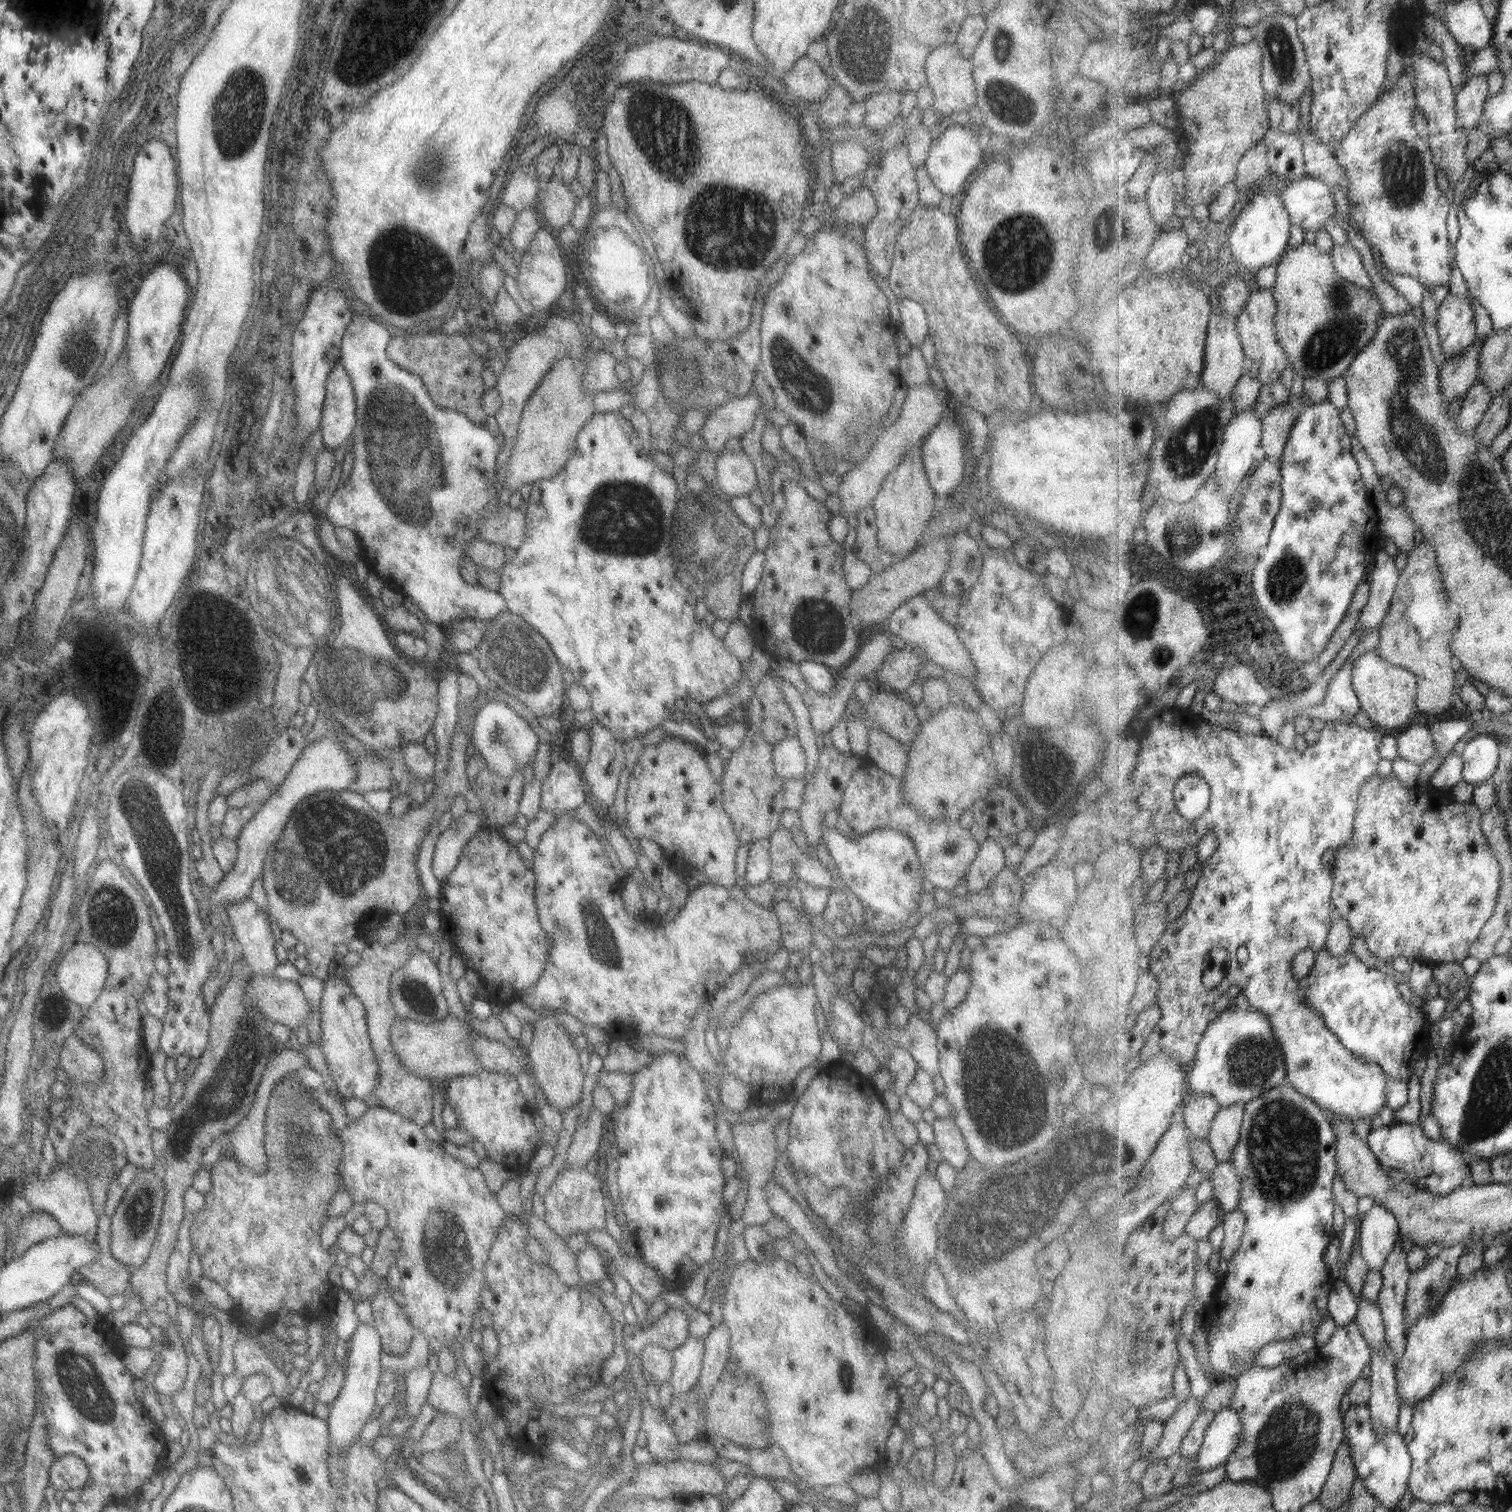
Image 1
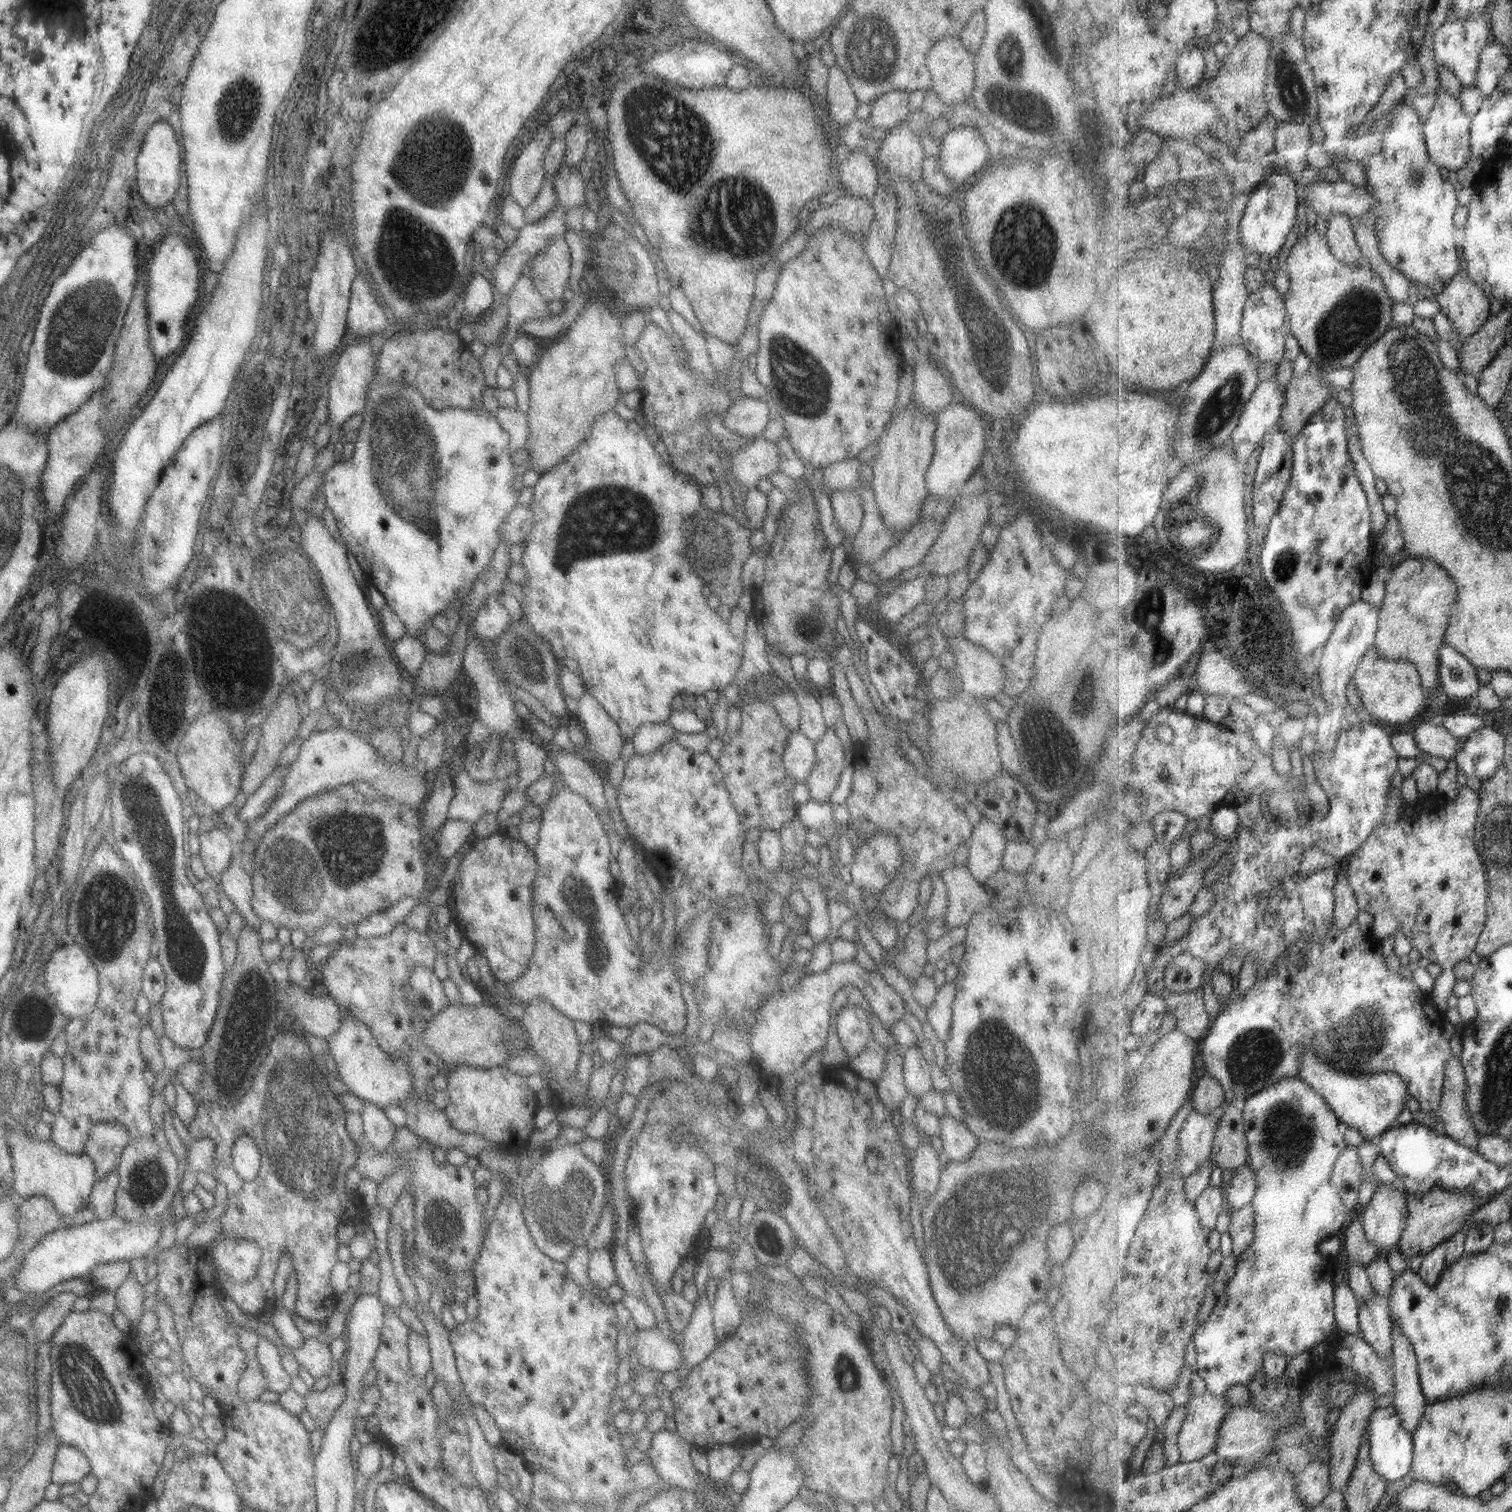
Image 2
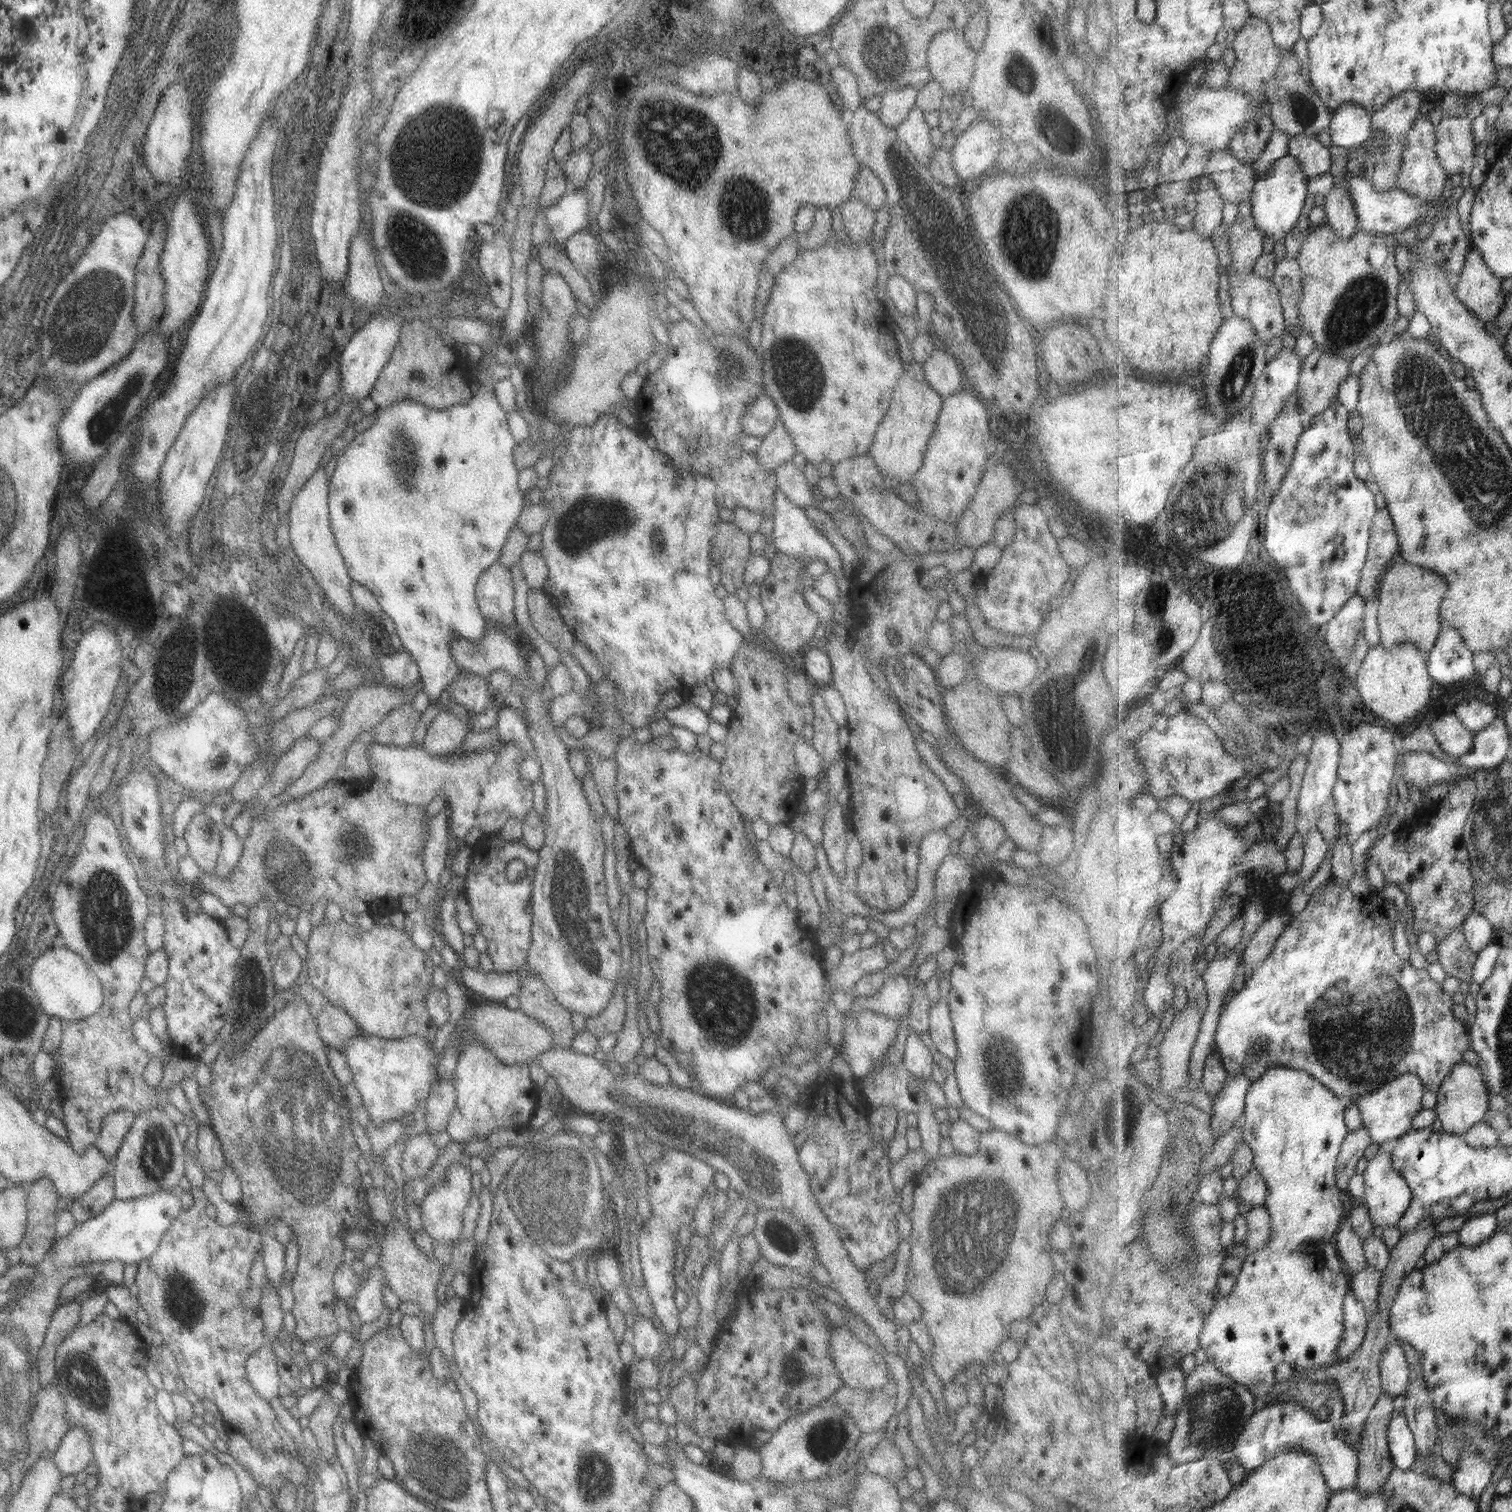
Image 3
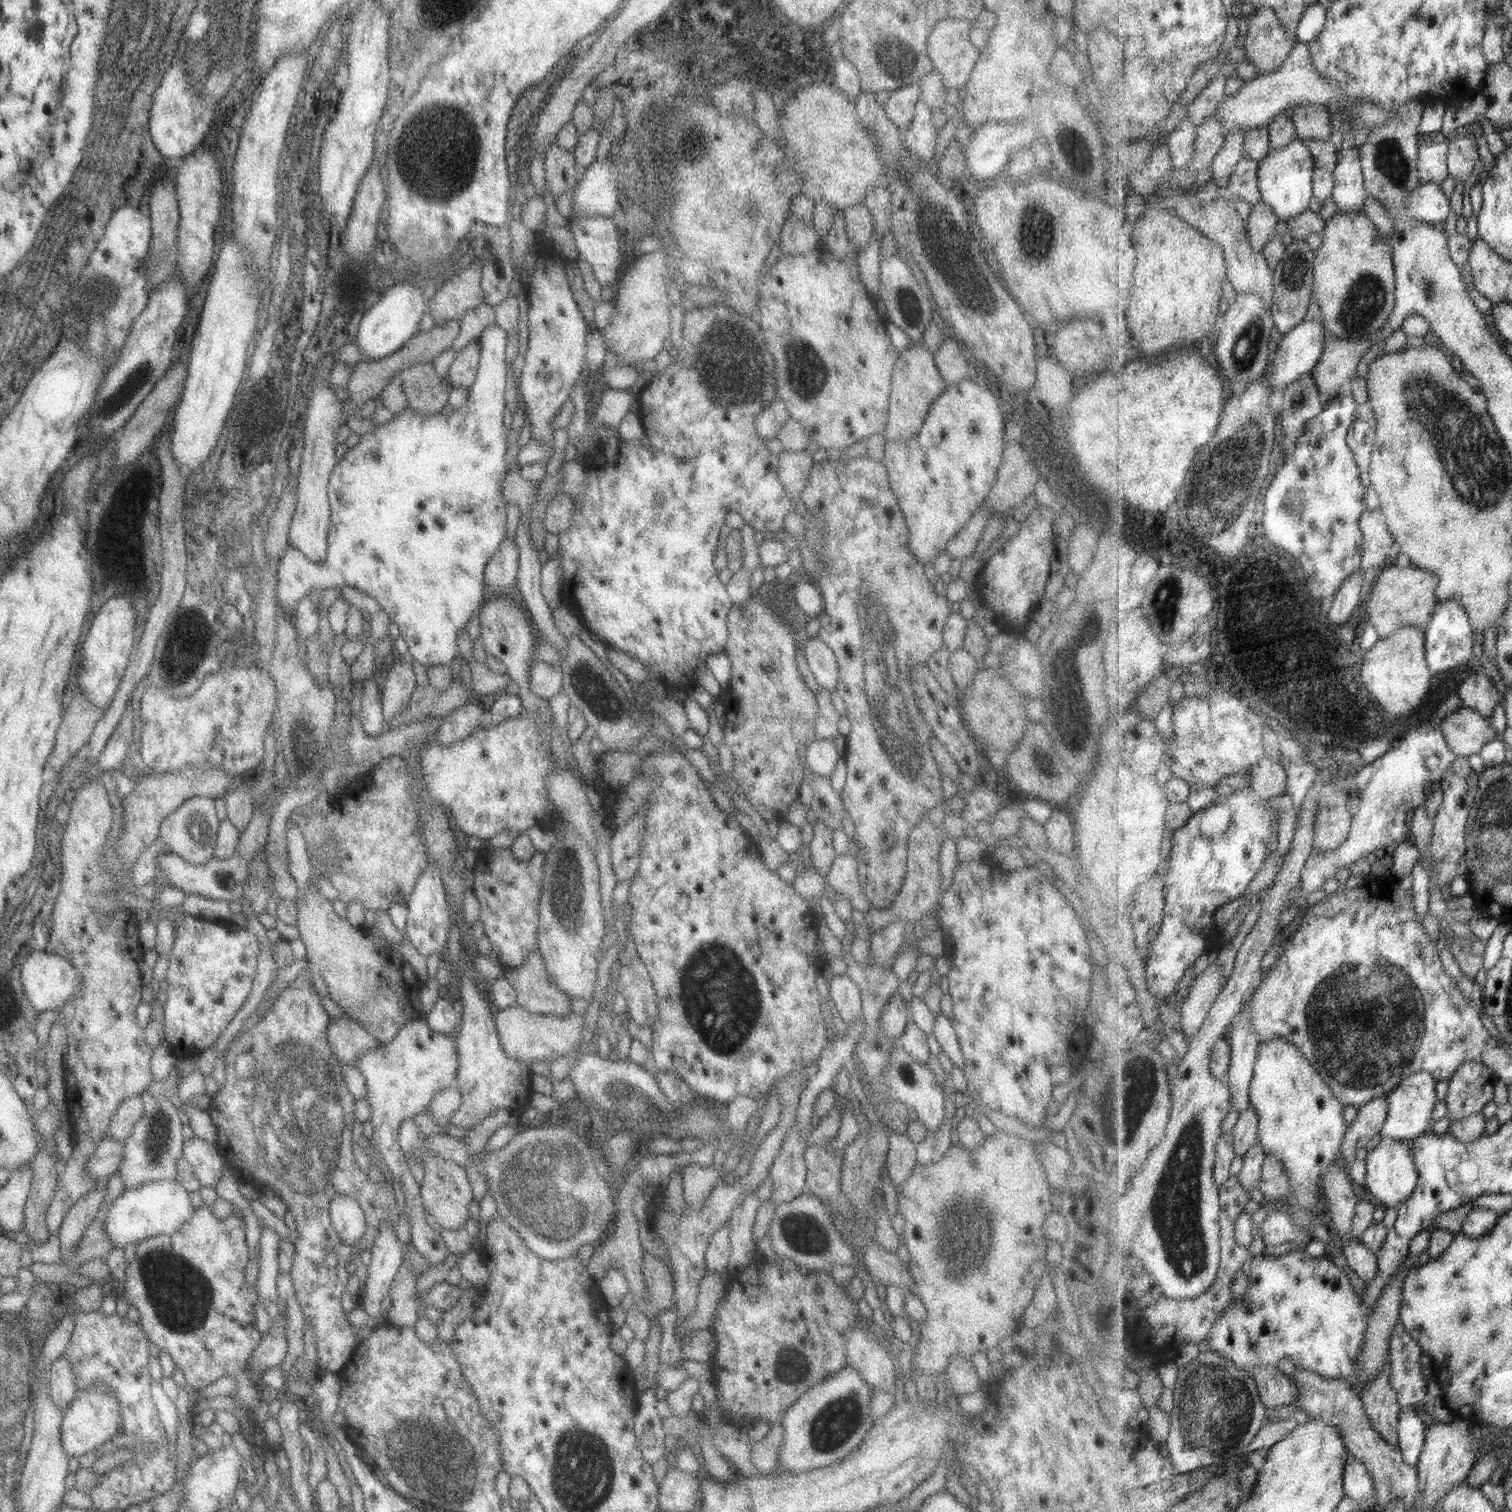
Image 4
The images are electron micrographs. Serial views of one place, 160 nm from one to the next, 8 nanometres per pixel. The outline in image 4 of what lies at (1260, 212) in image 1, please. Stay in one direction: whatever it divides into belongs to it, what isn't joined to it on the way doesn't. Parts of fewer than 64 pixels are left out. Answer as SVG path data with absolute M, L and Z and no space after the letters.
M1296 138L1285 148L1271 151L1258 163L1258 185L1262 202L1266 202L1273 212L1286 223L1302 212L1309 210L1309 202L1314 196L1314 156L1311 156L1309 144L1303 138Z

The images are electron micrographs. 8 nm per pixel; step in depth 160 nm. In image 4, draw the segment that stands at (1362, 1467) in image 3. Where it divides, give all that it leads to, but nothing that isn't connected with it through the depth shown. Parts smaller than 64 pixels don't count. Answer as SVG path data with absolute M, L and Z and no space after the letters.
M1390 1356L1384 1369L1360 1392L1366 1413L1373 1428L1393 1446L1398 1446L1398 1426L1402 1404L1399 1393L1391 1381L1392 1366Z

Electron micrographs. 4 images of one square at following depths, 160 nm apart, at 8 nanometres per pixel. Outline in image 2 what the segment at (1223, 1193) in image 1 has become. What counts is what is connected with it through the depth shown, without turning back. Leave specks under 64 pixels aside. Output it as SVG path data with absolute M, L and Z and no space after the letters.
M1248 1164L1236 1168L1229 1183L1223 1185L1223 1190L1226 1191L1228 1211L1232 1213L1251 1205L1257 1187L1258 1181L1254 1168Z

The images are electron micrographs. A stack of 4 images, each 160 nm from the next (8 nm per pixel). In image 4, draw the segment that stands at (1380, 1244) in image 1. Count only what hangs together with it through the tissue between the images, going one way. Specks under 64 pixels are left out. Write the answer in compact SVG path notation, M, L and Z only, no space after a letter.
M1385 1138L1367 1154L1367 1174L1363 1187L1376 1205L1398 1209L1412 1197L1418 1186L1419 1173L1414 1163L1413 1139Z

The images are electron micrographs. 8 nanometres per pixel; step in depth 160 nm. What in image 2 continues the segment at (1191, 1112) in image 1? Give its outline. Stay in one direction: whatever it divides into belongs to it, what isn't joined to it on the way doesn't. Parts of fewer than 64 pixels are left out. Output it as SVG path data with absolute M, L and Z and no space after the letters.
M1209 1072L1198 1079L1191 1096L1193 1110L1202 1114L1211 1114L1227 1105L1223 1085Z

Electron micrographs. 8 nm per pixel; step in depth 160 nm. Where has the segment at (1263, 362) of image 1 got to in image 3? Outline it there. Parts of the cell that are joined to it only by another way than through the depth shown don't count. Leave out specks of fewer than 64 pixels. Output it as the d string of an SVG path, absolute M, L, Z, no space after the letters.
M1231 270L1229 271L1228 287L1234 316L1249 321L1255 327L1256 335L1265 344L1269 344L1277 336L1285 336L1288 333L1279 287L1272 280L1263 278L1256 272L1238 274L1236 270Z

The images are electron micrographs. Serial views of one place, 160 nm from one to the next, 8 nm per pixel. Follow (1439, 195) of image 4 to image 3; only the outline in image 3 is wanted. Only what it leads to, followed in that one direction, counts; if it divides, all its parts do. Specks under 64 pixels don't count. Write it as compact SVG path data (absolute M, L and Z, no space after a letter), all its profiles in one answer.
M1346 175L1346 186L1350 188L1360 230L1403 237L1408 231L1414 232L1419 224L1430 217L1429 212L1426 212L1429 208L1424 208L1424 202L1418 196L1411 196L1397 187L1379 190L1370 180L1355 175Z

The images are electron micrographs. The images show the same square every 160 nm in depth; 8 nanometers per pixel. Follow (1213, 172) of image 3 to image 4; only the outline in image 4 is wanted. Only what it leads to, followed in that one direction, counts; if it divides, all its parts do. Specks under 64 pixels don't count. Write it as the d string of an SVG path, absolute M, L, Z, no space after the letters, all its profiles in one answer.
M1243 156L1228 182L1229 195L1239 201L1250 203L1251 206L1262 200L1258 185L1258 163Z

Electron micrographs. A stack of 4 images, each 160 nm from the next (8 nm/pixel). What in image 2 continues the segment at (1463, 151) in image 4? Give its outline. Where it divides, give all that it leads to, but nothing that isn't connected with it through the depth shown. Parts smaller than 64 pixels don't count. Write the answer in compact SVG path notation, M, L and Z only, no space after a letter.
M1439 88L1433 110L1425 118L1426 145L1430 157L1440 167L1458 171L1472 159L1471 127L1473 116L1469 116L1458 98L1451 92Z

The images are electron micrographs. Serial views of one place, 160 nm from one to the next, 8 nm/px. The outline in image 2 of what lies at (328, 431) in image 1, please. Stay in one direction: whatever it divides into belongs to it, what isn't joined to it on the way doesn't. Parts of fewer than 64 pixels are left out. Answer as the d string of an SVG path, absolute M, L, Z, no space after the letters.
M361 341L355 345L347 345L337 356L337 362L333 366L333 374L327 382L327 417L329 430L337 430L353 414L361 413L365 406L366 388L375 375L375 361L377 350L367 341Z

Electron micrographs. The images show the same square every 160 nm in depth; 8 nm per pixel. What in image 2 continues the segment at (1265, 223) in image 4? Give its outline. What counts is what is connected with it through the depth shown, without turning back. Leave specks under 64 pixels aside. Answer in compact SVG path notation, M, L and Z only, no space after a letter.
M1251 190L1242 193L1233 199L1230 205L1223 206L1229 219L1230 227L1226 234L1226 251L1219 262L1219 278L1216 281L1214 290L1215 321L1218 322L1218 334L1215 336L1215 349L1229 347L1229 345L1239 345L1239 342L1242 342L1241 328L1244 320L1244 309L1250 296L1249 289L1247 289L1247 281L1245 281L1246 270L1249 266L1243 263L1243 258L1250 252L1245 248L1244 242L1242 241L1241 224L1243 215L1246 214L1246 208L1250 202L1251 195Z

